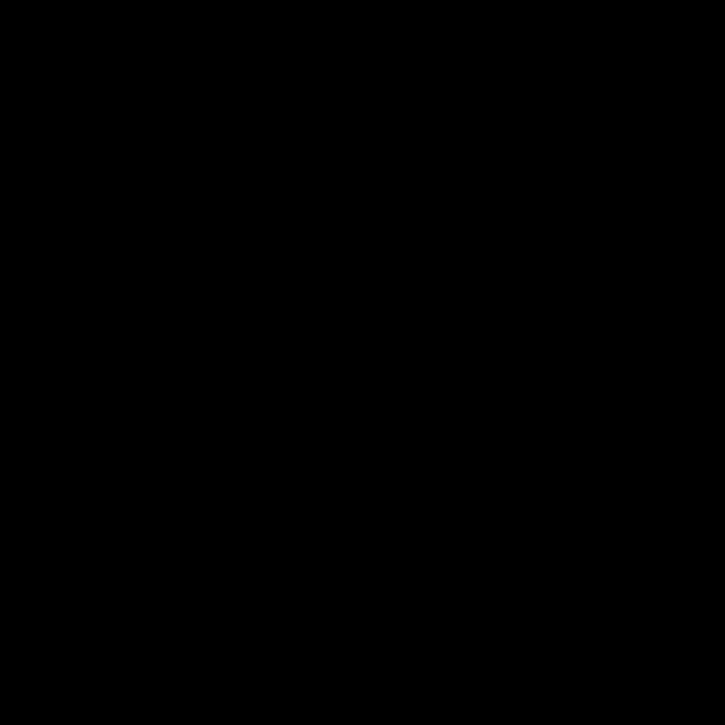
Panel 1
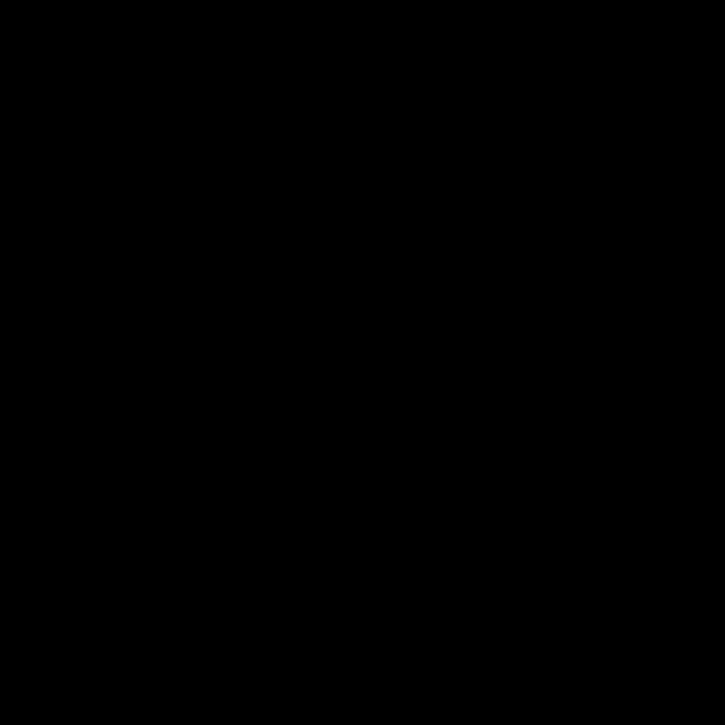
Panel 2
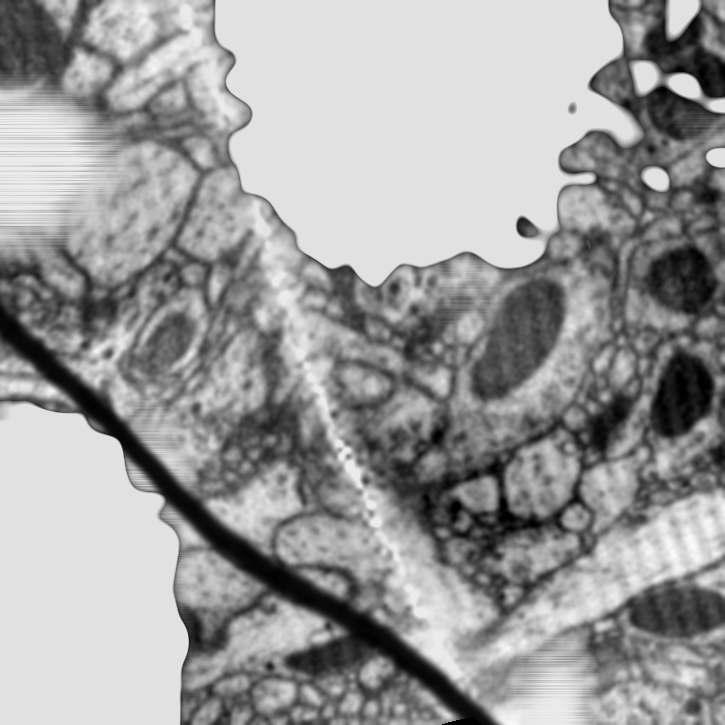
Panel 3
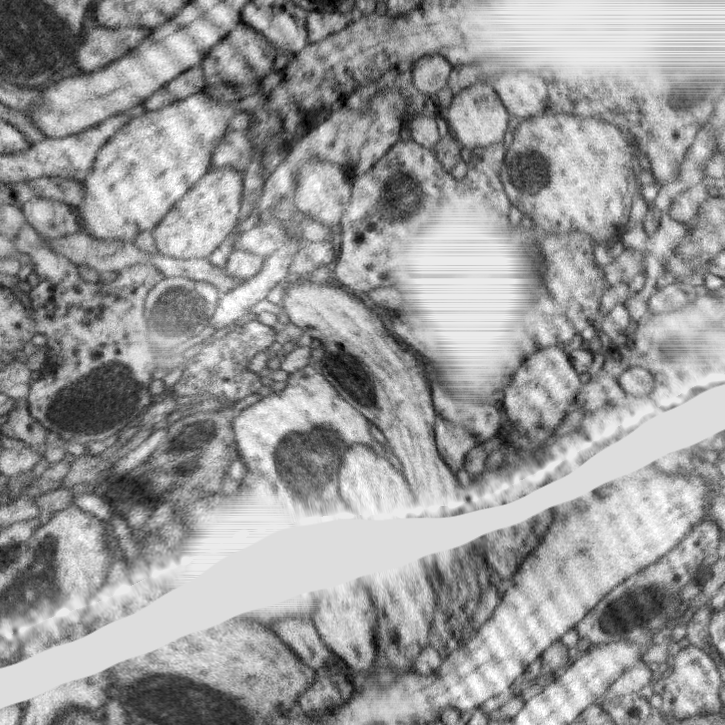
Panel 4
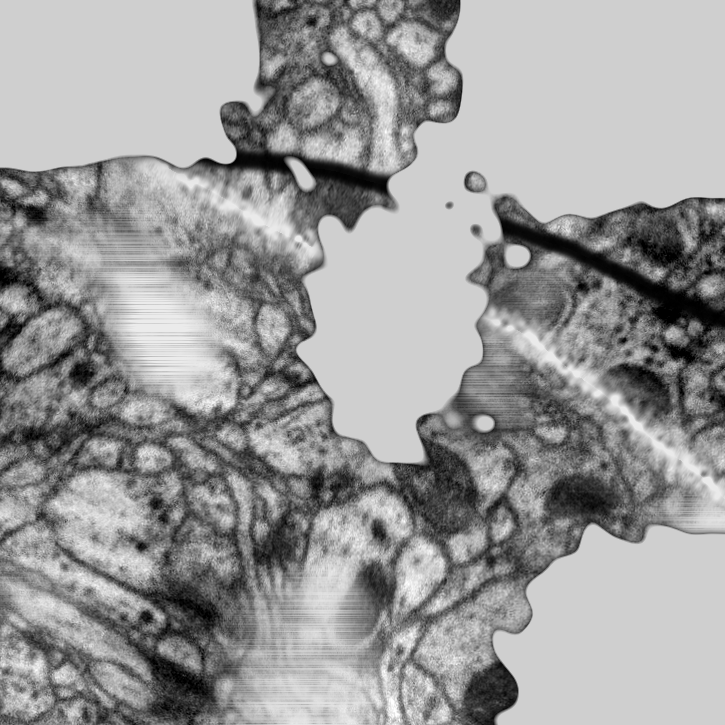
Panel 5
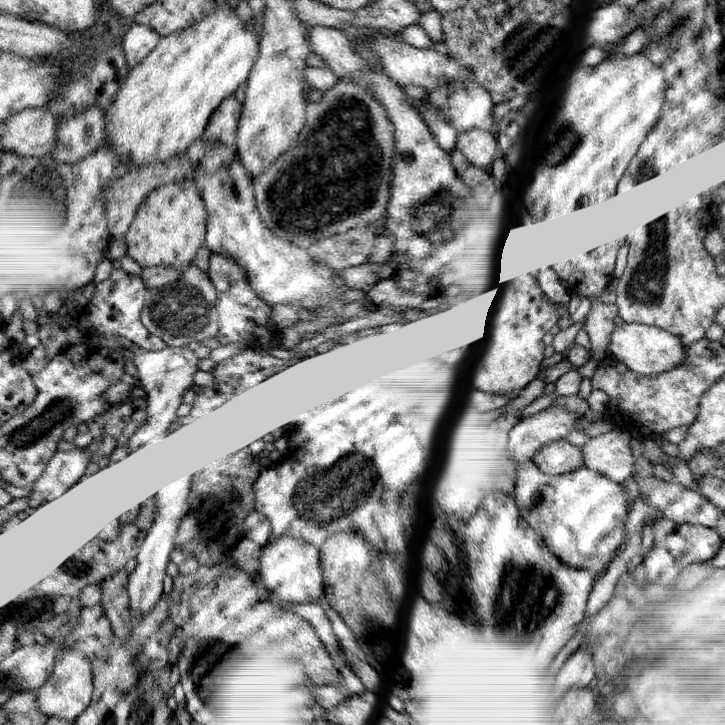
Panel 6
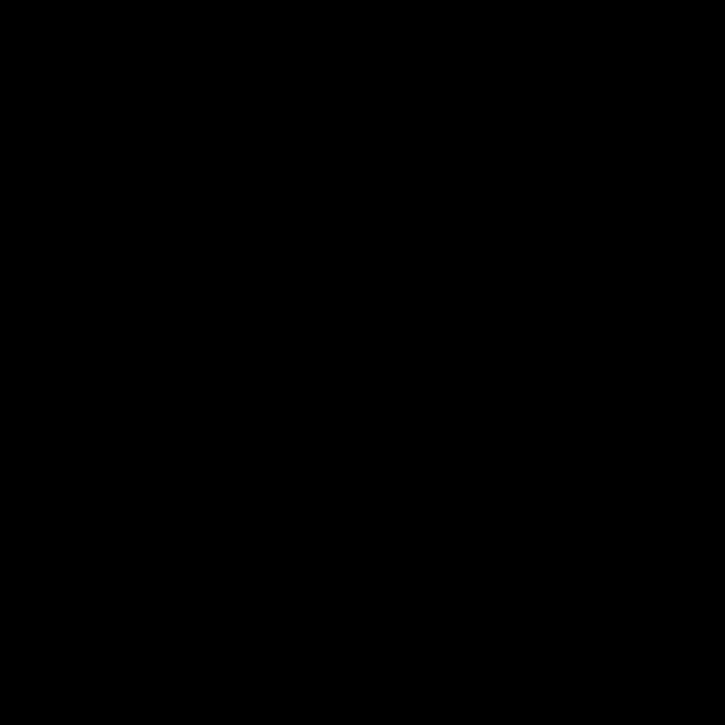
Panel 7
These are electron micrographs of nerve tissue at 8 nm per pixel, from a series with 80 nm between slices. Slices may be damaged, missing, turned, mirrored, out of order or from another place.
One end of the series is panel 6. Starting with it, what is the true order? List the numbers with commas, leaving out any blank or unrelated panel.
6, 5, 4, 3

